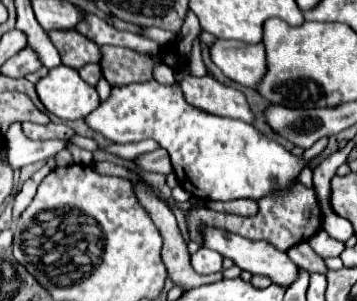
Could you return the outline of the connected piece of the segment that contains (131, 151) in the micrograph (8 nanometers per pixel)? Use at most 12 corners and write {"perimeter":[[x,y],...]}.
{"perimeter":[[146,139],[126,145],[110,143],[106,151],[128,161],[158,149],[156,141]]}

